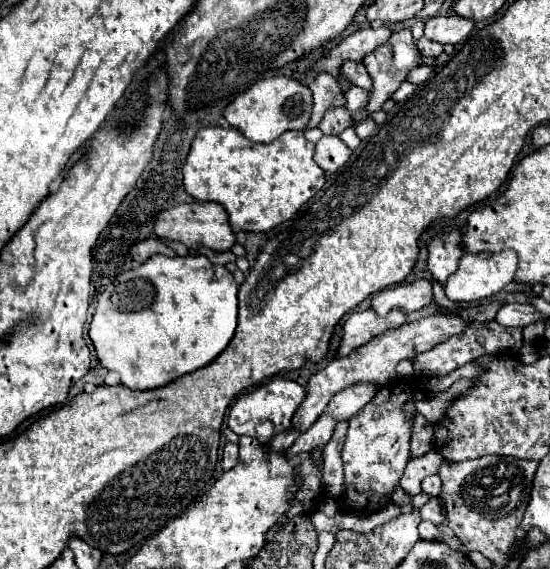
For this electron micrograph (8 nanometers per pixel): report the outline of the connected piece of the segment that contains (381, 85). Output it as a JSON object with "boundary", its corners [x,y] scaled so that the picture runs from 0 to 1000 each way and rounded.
{"boundary":[[[725,51],[725,54],[715,54],[711,65],[689,79],[678,93],[671,93],[671,100],[660,107],[667,114],[667,125],[678,139],[678,156],[671,160],[671,185],[667,185],[667,195],[678,199],[678,195],[689,195],[696,188],[696,181],[725,156],[725,149],[740,139],[740,128],[747,121],[755,121],[765,107],[765,97],[758,93],[758,83],[755,83],[755,72],[751,72],[751,62],[744,51]]]}

